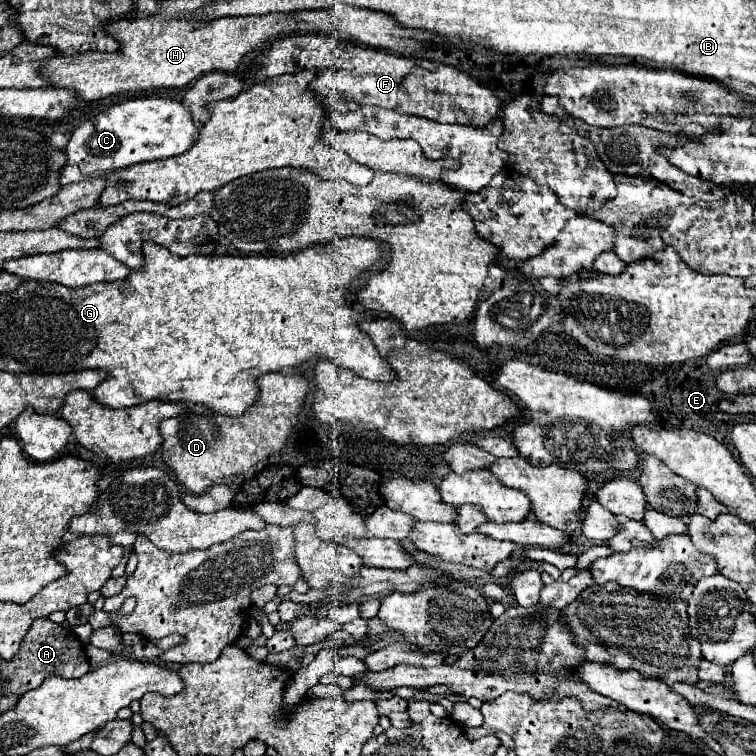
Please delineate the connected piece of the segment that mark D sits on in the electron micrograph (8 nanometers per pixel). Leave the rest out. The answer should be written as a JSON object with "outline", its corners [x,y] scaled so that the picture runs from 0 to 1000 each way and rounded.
{"outline":[[[354,492],[344,503],[344,524],[320,550],[296,550],[267,534],[251,534],[243,548],[214,558],[217,577],[214,606],[233,624],[233,632],[257,653],[272,651],[294,632],[328,624],[336,614],[370,598],[389,574],[394,548],[410,516],[407,503],[397,495]]]}

